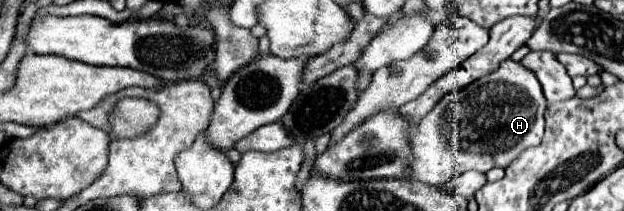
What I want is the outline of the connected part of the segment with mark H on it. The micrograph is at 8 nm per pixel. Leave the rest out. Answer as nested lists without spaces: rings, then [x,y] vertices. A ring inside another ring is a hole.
[[[510,58],[504,60],[498,70],[490,72],[482,80],[476,80],[474,84],[468,84],[462,90],[454,90],[446,94],[420,120],[418,134],[412,138],[414,164],[412,164],[410,178],[420,180],[430,186],[440,186],[468,170],[488,172],[494,166],[506,168],[522,150],[540,144],[542,134],[544,134],[544,110],[546,110],[546,98],[542,94],[536,74],[524,68],[520,62],[512,62]]]

